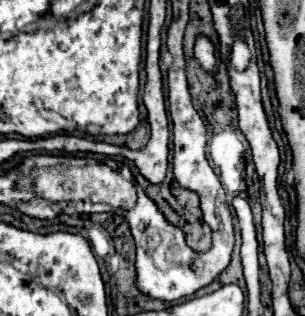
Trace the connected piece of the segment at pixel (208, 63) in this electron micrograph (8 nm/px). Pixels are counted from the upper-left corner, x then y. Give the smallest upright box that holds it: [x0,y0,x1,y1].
[194,34,217,74]

